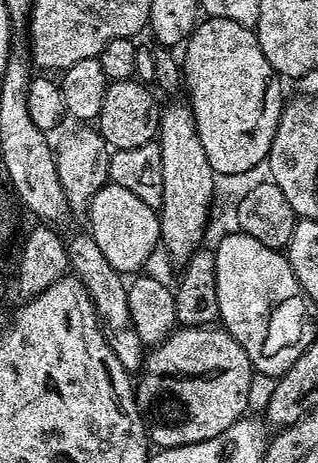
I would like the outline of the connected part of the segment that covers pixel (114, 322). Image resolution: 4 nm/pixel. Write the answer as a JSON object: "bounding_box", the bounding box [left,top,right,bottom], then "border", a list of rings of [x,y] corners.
{"bounding_box":[66,233,146,376],"border":[[[83,233],[74,235],[72,239],[69,237],[66,242],[71,273],[86,288],[94,304],[96,319],[100,322],[106,344],[110,344],[110,352],[118,356],[118,361],[122,363],[122,368],[126,368],[129,376],[139,375],[144,369],[146,347],[134,328],[134,320],[130,320],[130,300],[125,279],[112,267],[110,260],[102,256],[91,233]]]}

